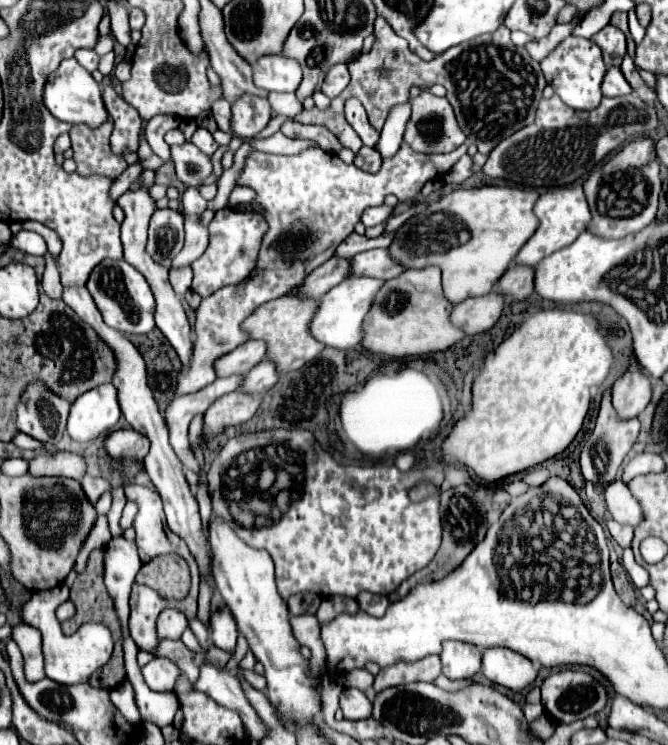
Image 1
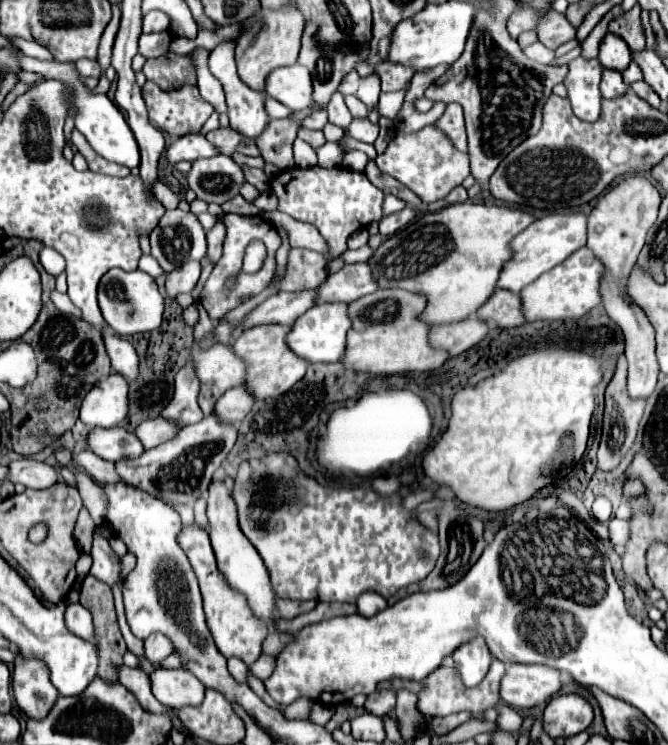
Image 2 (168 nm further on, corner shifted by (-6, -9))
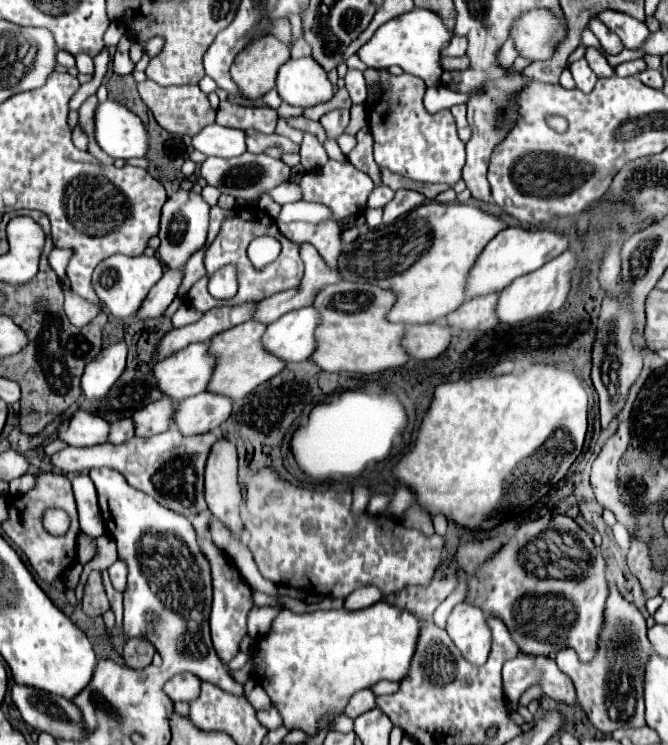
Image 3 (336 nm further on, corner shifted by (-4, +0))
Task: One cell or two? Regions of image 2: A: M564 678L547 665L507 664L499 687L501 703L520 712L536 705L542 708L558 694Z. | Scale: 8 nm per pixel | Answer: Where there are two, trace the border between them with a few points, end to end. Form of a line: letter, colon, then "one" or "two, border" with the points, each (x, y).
A: one

